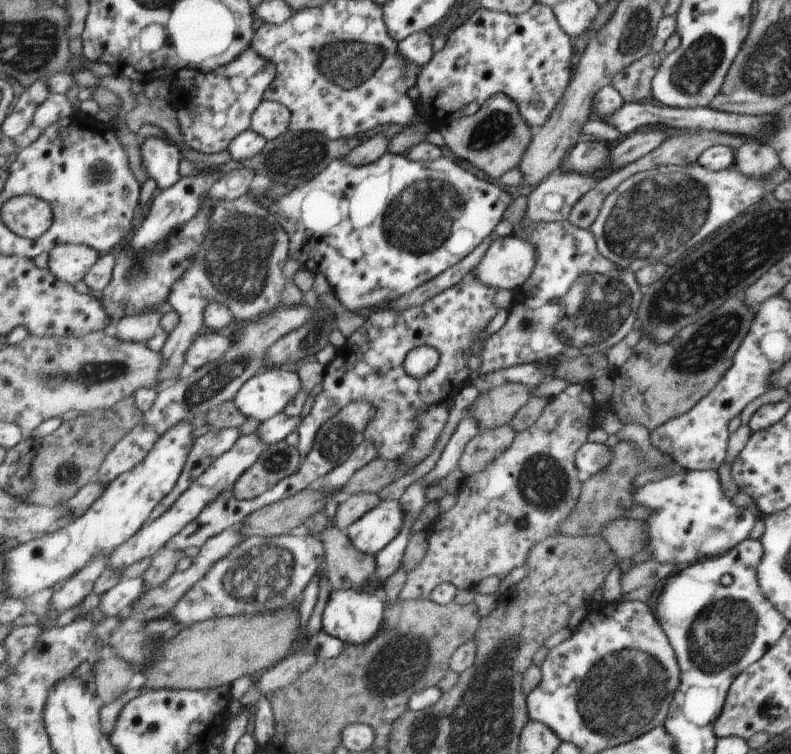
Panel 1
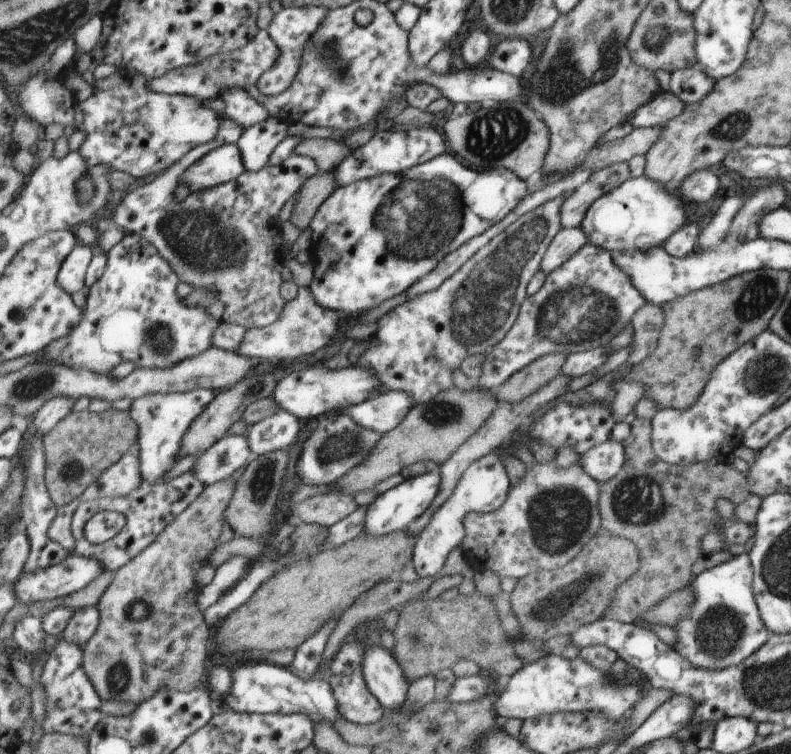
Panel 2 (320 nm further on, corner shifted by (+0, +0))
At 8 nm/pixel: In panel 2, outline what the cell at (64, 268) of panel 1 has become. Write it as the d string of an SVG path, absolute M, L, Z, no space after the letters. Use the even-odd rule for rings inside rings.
M77 245L59 271L59 286L69 294L75 294L79 290L86 291L86 274L93 257L93 250L89 245Z

